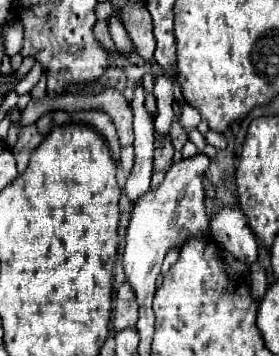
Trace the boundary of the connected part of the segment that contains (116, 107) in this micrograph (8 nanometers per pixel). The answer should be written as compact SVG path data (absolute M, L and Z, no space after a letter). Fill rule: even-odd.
M107 89L97 97L79 97L79 105L81 109L95 107L95 109L103 109L105 113L109 113L115 121L121 147L133 145L133 111L127 99L119 91Z

